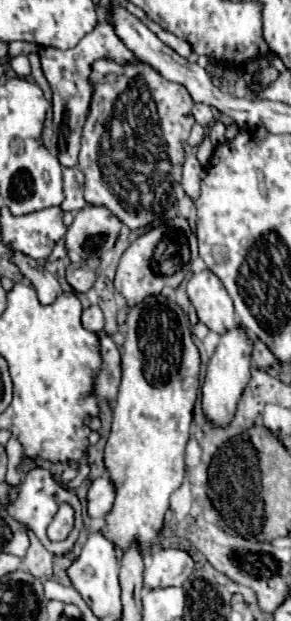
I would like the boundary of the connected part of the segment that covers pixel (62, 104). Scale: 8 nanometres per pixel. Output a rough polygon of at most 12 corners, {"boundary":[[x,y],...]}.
{"boundary":[[99,20],[75,48],[39,48],[61,166],[77,166],[91,64],[137,58]]}

